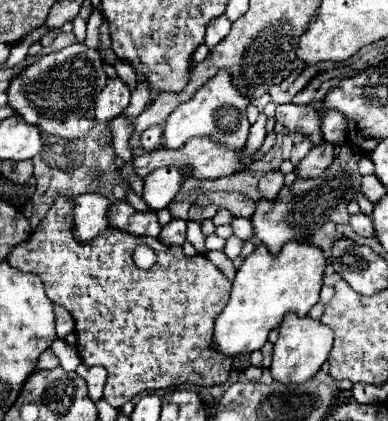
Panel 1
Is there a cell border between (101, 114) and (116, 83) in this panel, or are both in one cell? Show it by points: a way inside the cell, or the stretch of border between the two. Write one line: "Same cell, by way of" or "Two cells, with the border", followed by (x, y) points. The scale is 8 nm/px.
Same cell, by way of (106, 105)

